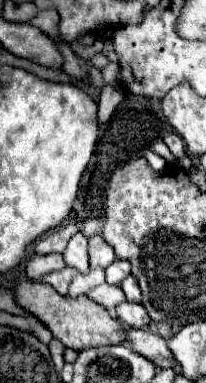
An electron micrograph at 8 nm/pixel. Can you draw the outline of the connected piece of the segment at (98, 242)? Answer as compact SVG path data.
M101 235L89 237L89 263L91 267L107 267L115 261L115 251Z

